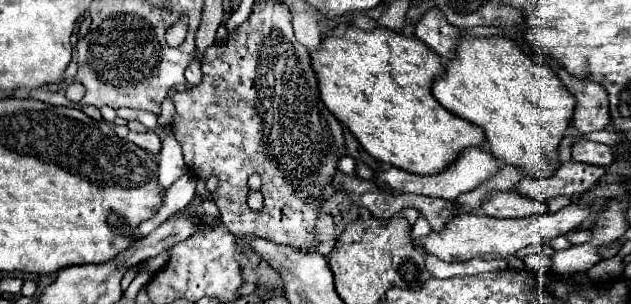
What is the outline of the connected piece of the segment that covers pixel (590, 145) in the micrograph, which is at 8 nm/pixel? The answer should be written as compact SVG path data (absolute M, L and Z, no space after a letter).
M579 139L573 145L573 161L597 165L597 167L609 167L613 163L613 149L609 145Z

